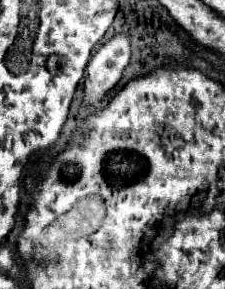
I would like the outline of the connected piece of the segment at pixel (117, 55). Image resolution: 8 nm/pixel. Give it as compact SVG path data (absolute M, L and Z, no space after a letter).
M116 35L102 45L86 69L88 75L84 81L84 101L100 103L106 93L118 85L128 61L130 41L126 35Z

